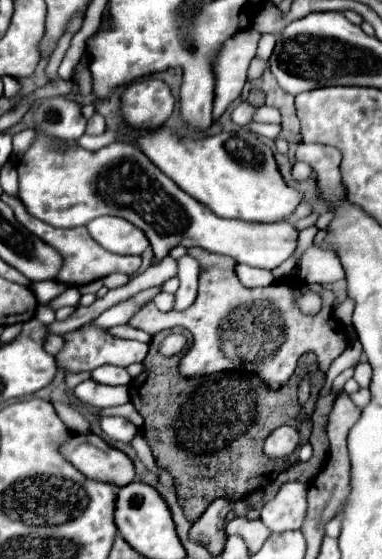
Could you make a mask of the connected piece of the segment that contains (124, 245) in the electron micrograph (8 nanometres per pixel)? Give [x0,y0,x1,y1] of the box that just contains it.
[87,216,149,254]

